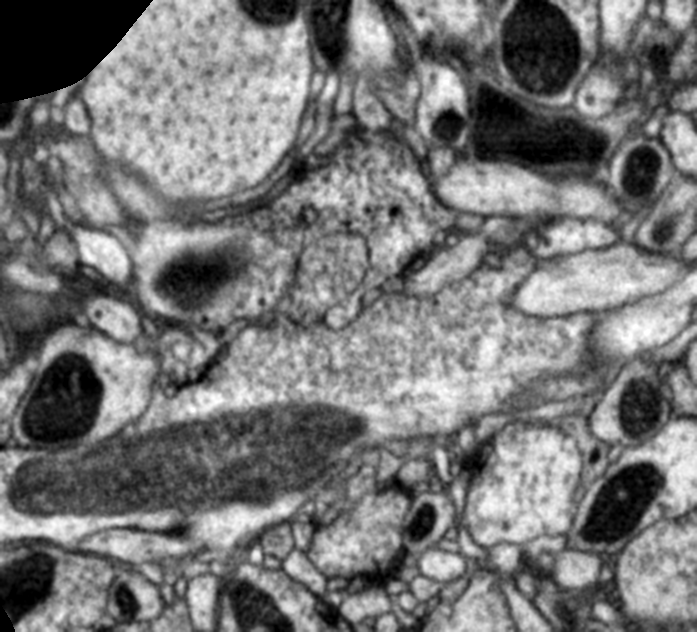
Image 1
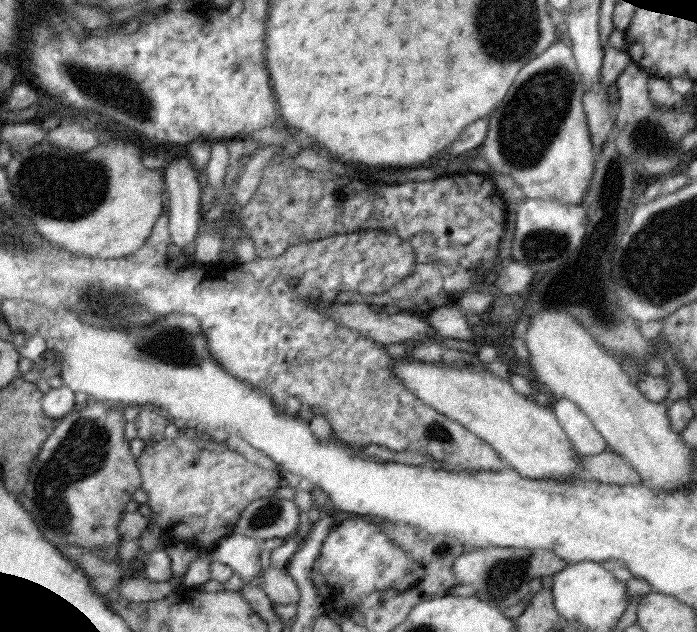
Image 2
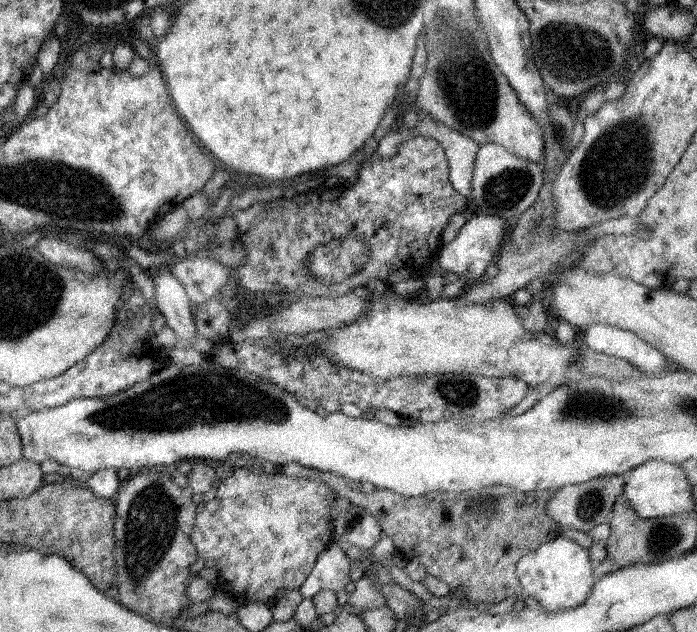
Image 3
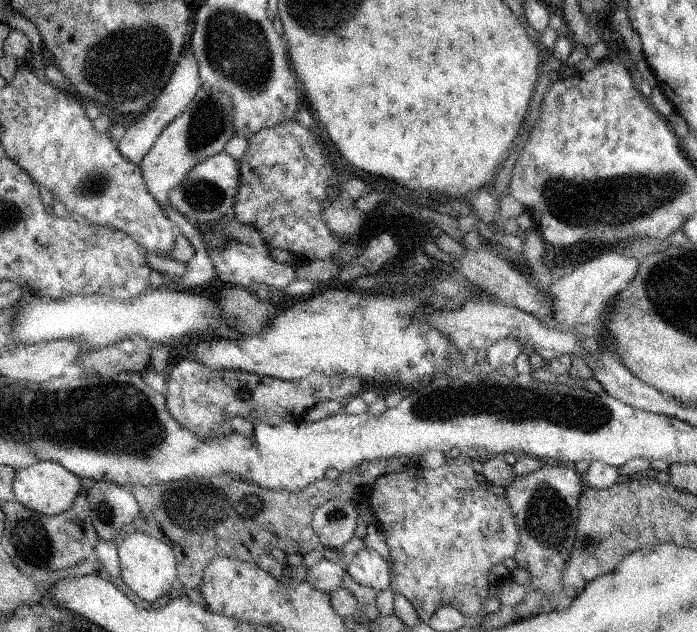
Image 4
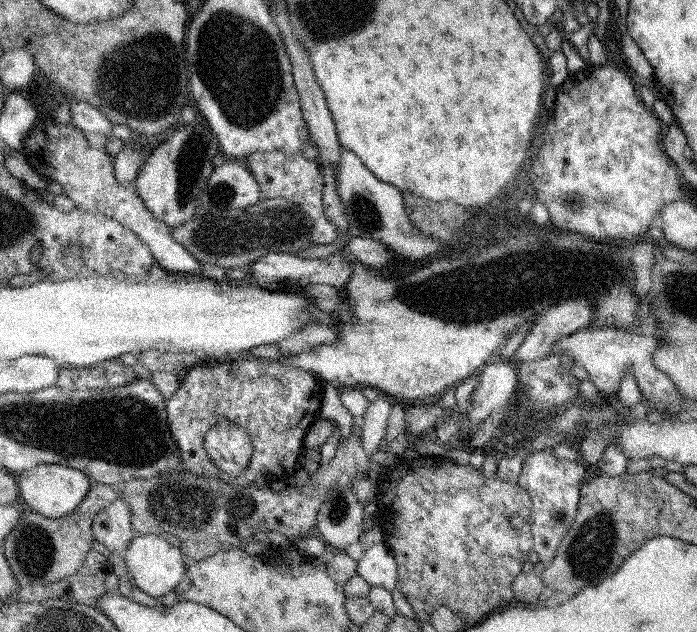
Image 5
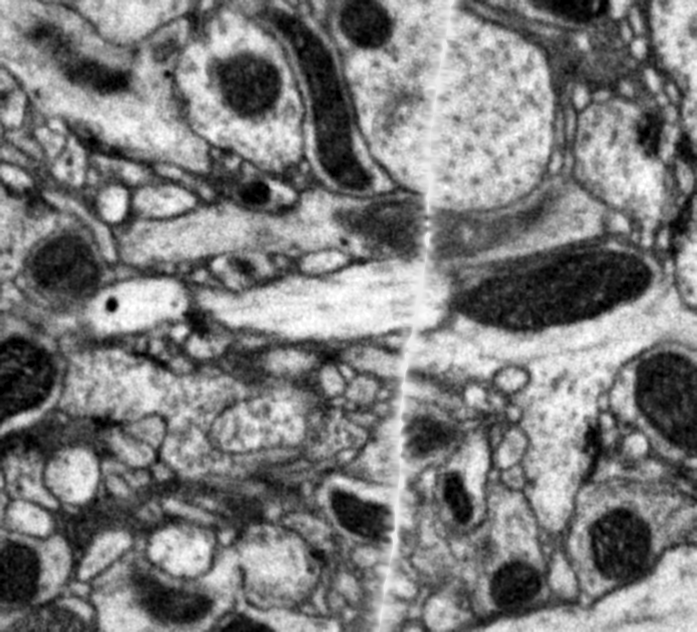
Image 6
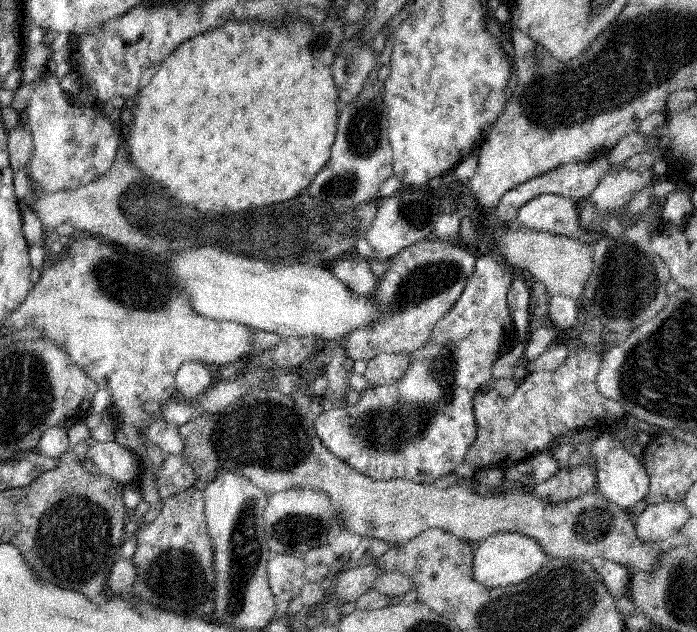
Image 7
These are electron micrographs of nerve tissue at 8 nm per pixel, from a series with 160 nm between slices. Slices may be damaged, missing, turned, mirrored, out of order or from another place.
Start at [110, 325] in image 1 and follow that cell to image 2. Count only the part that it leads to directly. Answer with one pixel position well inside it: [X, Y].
[181, 179]

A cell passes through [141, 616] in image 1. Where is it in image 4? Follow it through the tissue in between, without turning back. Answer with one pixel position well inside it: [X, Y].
[689, 479]

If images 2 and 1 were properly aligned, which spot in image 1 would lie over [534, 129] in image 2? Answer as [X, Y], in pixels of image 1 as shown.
[355, 52]

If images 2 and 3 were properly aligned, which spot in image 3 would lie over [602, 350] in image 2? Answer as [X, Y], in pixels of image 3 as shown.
[598, 260]

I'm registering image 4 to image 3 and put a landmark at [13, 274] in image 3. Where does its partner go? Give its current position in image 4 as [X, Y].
[683, 274]

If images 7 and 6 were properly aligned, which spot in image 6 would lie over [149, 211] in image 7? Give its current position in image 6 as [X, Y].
[547, 217]

